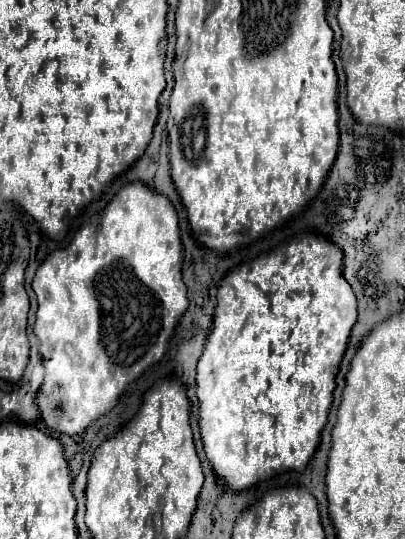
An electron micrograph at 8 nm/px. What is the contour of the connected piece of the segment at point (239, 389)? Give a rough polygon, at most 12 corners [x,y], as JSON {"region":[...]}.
{"region":[[295,237],[225,275],[197,363],[223,485],[305,469],[357,305]]}

